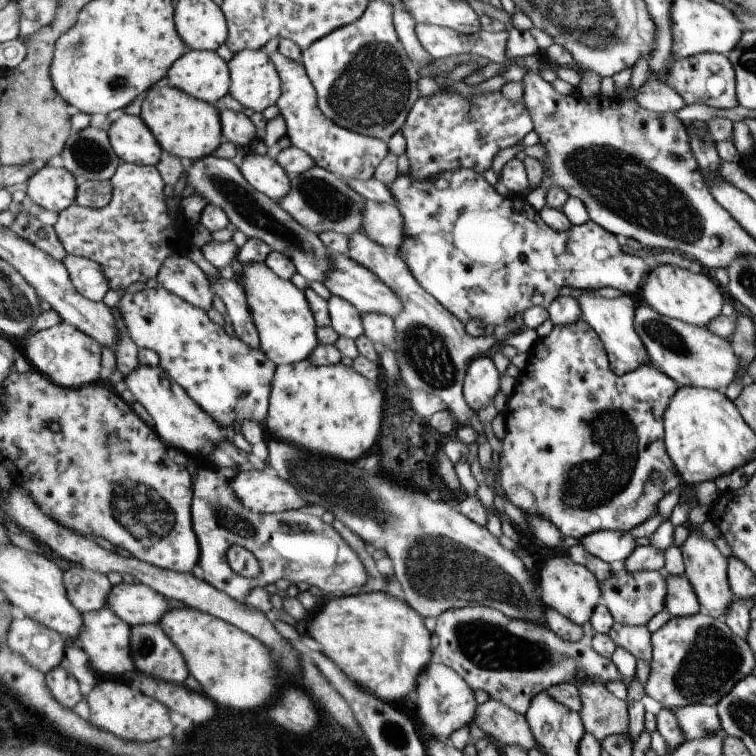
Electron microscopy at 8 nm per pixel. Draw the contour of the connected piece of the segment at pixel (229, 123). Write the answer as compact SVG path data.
M225 110L221 114L224 140L233 143L236 147L249 146L257 140L257 128L249 116L243 112Z

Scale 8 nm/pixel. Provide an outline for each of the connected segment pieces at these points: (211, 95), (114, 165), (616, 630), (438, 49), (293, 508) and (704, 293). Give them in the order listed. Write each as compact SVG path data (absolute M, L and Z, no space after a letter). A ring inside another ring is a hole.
M191 50L168 73L169 85L215 105L230 94L232 72L215 51Z
M90 126L81 130L74 129L60 157L63 166L75 176L80 185L85 184L87 181L110 181L123 162L113 150L108 131Z
M616 622L609 636L617 647L630 651L635 658L646 660L650 664L653 661L653 634L646 625L625 625Z
M416 23L416 35L422 47L433 59L451 56L478 56L501 66L507 62L510 32L482 32L463 35L448 27Z
M271 466L266 470L254 469L239 472L231 480L231 487L235 494L237 494L237 498L243 502L243 505L258 514L297 512L299 508L311 505L291 482L281 478L277 470L274 470Z
M654 264L654 270L642 287L641 294L648 306L661 315L697 327L706 327L723 306L723 296L711 280L707 280L701 273L691 274L677 266Z

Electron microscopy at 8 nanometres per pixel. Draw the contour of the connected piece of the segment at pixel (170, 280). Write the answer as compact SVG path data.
M175 254L169 261L164 263L163 269L158 275L158 284L173 292L176 296L183 298L186 302L193 304L195 307L204 309L214 307L215 291L212 282L205 275L205 272L185 255Z

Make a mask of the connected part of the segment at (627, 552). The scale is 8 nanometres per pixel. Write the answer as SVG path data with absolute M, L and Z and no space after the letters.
M600 531L579 542L590 554L611 565L623 565L638 548L632 532Z

